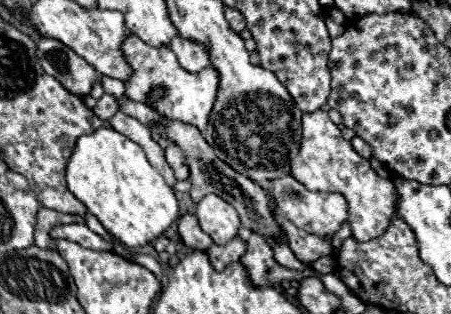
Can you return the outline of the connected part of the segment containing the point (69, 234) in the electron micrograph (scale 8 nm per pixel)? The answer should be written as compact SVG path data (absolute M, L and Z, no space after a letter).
M81 223L56 226L52 229L50 235L53 239L68 239L85 248L92 248L92 250L112 250L110 242L102 240L87 225Z

